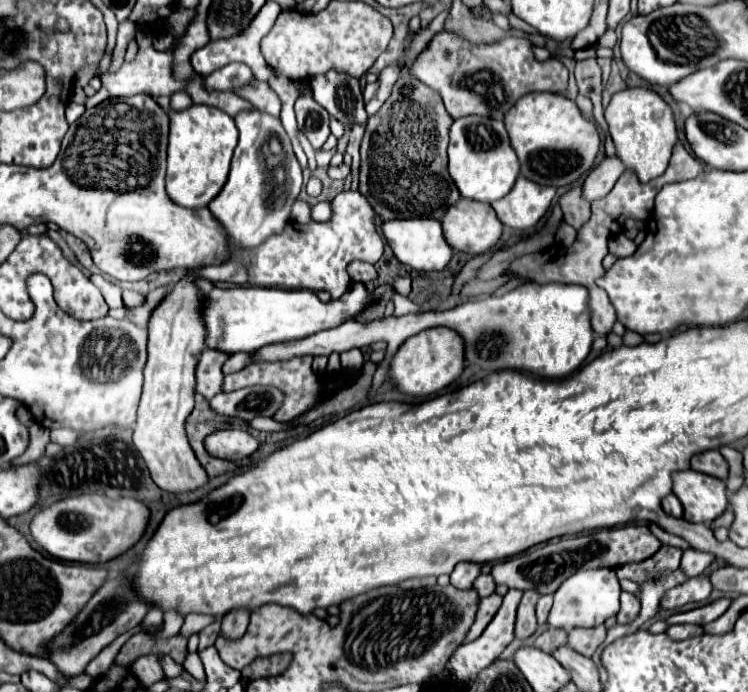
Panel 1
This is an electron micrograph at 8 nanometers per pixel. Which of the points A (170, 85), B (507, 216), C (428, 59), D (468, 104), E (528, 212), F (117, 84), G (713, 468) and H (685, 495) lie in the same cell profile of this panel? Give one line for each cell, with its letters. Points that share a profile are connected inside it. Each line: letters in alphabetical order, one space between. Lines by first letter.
A F
B E
C D
G
H

